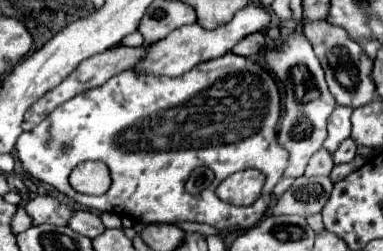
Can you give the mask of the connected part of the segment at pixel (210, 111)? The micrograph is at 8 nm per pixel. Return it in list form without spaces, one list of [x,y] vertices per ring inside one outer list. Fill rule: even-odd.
[[[228,53],[228,55],[222,55],[208,63],[200,63],[180,77],[152,75],[152,73],[142,73],[142,71],[134,71],[134,69],[124,71],[124,73],[108,79],[104,85],[92,87],[92,89],[68,99],[60,107],[56,107],[36,129],[20,135],[20,139],[16,143],[16,151],[18,151],[18,157],[24,165],[24,169],[32,177],[36,177],[44,183],[50,183],[60,193],[68,195],[76,205],[80,205],[82,209],[88,209],[92,213],[108,211],[108,213],[116,213],[120,217],[130,217],[138,223],[196,221],[196,223],[212,225],[218,231],[240,233],[240,231],[254,227],[266,215],[268,203],[270,203],[270,193],[272,193],[274,185],[282,179],[282,175],[288,167],[288,151],[284,151],[282,145],[278,143],[278,119],[280,119],[280,91],[276,87],[274,77],[266,69],[262,69],[256,61],[252,61],[248,57],[240,57],[236,53]],[[166,111],[176,115],[178,131],[172,127],[172,121],[170,121],[170,133],[160,131],[152,123],[158,117],[162,117]],[[128,129],[136,131],[134,143],[130,145],[130,149],[126,147]],[[62,145],[70,145],[66,155],[62,155]],[[88,159],[104,161],[112,175],[110,189],[100,197],[76,193],[68,183],[70,171],[78,163],[88,161]],[[196,167],[212,169],[214,185],[204,189],[200,195],[188,195],[184,185]],[[242,169],[258,169],[266,175],[262,195],[250,207],[234,207],[234,205],[220,201],[214,195],[214,189],[228,175],[242,171]]]

